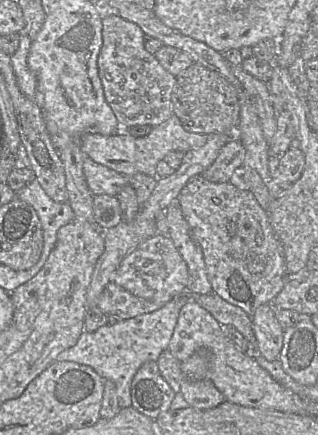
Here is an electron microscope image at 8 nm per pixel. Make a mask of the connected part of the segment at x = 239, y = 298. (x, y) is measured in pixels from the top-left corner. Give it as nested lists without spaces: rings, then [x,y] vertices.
[[[198,175],[186,183],[176,203],[203,251],[212,292],[244,310],[250,318],[260,305],[272,303],[283,289],[288,273],[280,241],[274,233],[267,212],[258,204],[254,195],[241,185],[231,182],[213,183]]]

